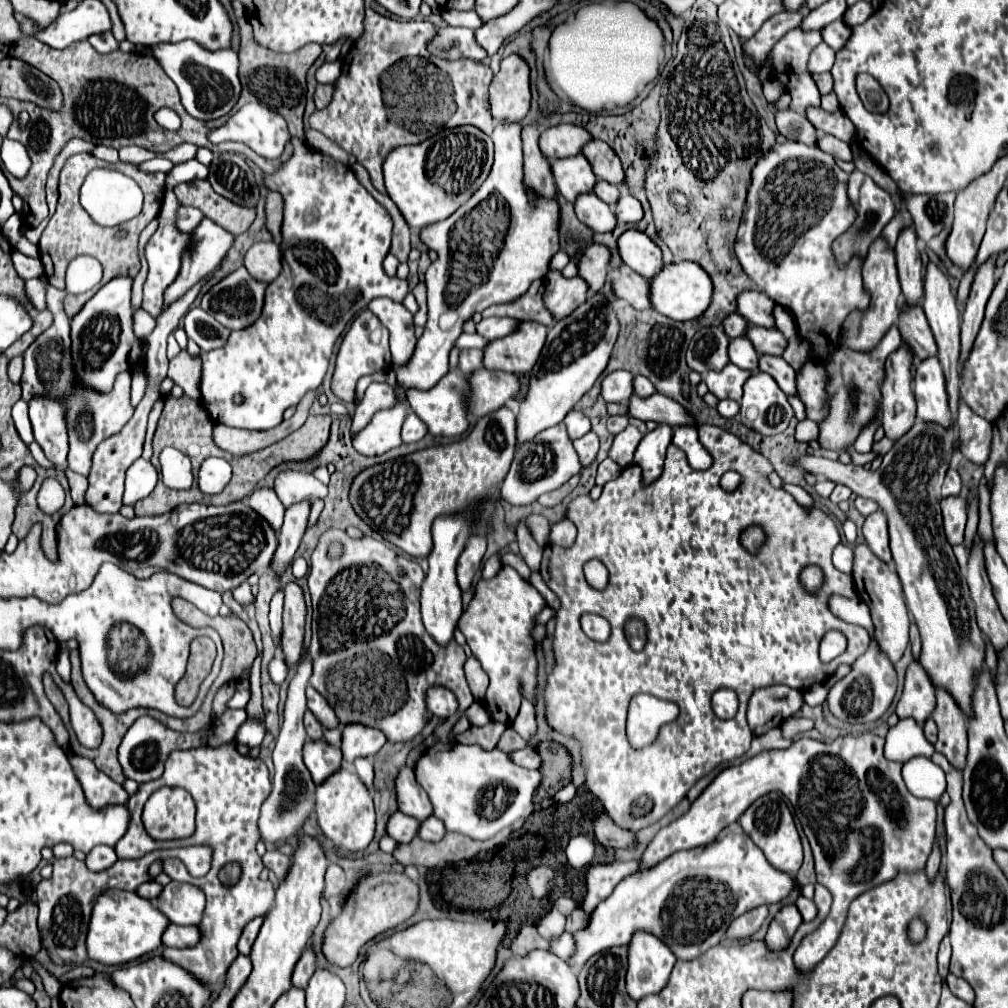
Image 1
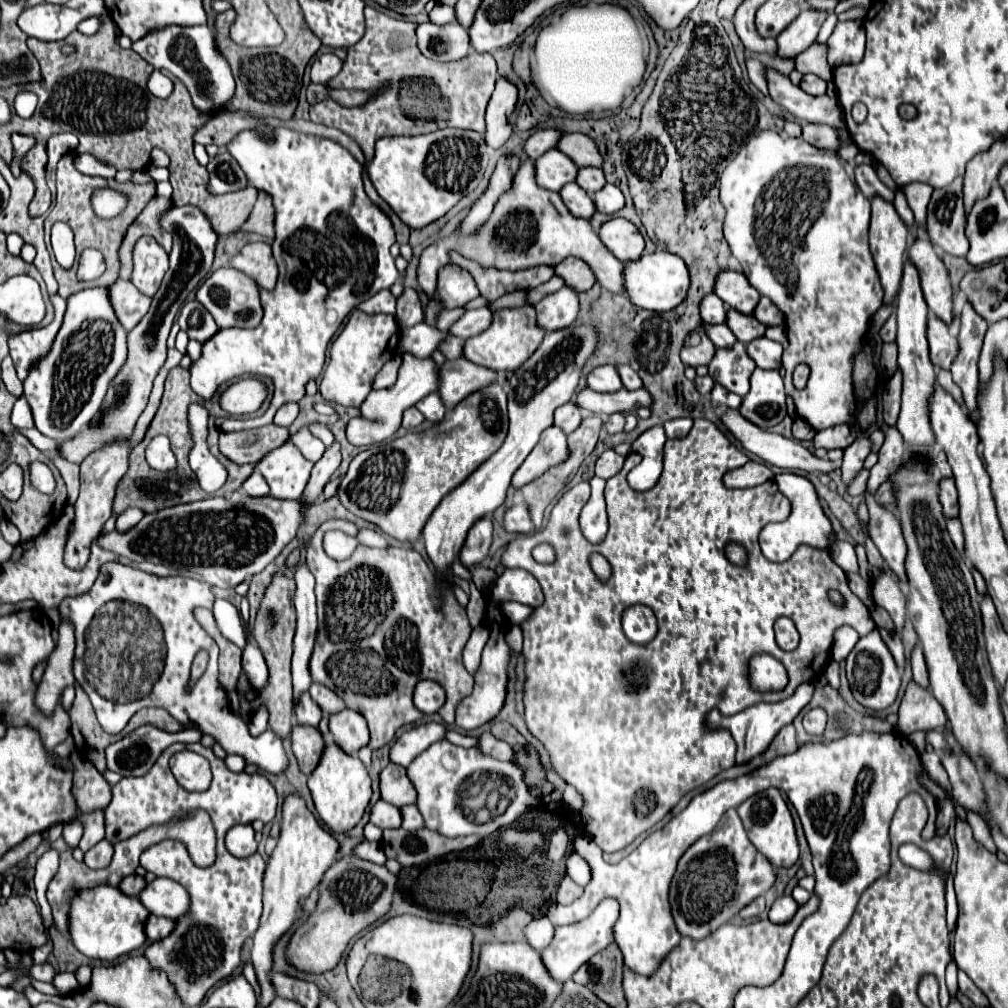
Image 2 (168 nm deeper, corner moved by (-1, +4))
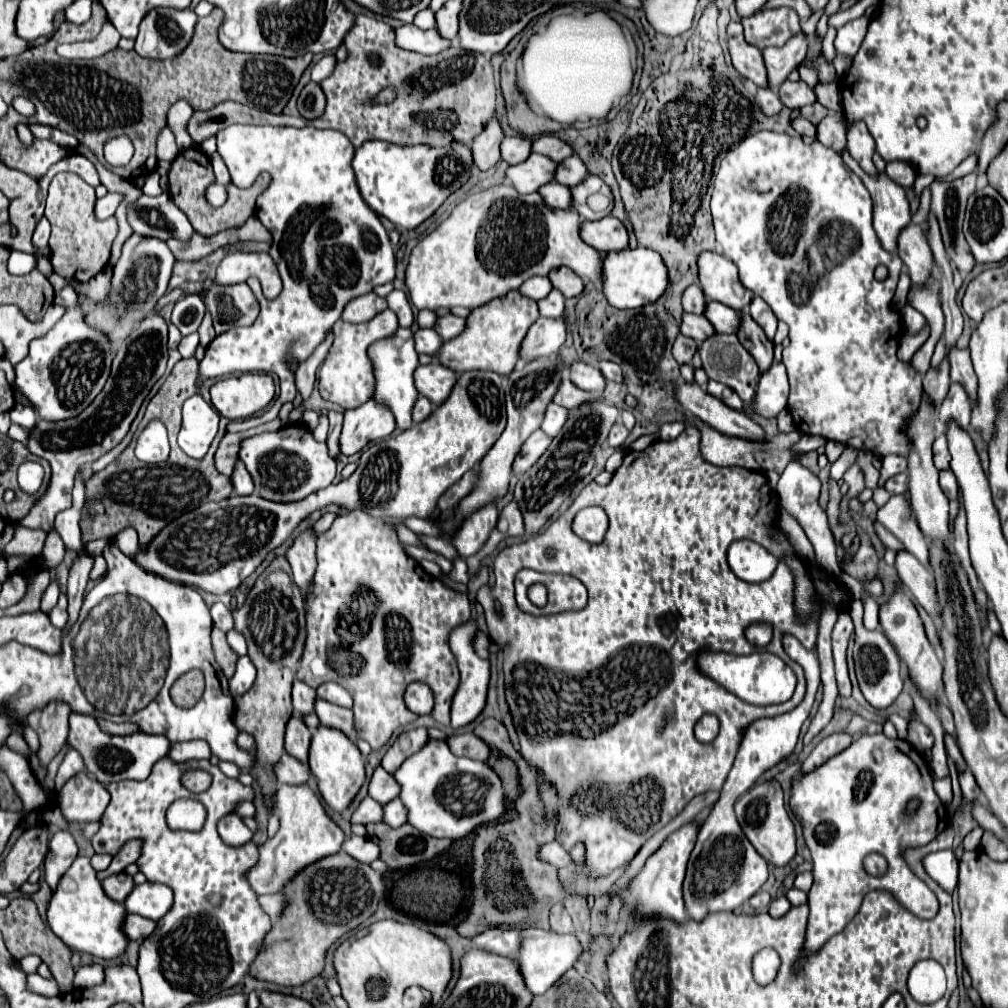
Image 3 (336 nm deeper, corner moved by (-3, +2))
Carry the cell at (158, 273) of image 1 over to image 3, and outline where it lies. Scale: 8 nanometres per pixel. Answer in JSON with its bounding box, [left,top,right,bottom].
[85,237,175,349]

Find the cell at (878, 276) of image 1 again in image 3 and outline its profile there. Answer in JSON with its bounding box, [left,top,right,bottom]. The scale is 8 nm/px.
[843,153,911,251]

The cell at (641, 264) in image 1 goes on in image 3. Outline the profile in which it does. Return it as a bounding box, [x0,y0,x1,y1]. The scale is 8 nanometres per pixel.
[579,215,627,253]

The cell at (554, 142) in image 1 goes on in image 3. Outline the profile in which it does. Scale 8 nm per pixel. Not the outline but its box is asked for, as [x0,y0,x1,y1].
[501,137,531,165]

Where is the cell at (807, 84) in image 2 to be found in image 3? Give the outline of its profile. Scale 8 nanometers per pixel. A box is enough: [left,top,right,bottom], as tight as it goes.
[779,81,815,109]

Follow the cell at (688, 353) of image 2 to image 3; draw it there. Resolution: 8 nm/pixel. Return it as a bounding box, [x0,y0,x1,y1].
[673,335,697,365]

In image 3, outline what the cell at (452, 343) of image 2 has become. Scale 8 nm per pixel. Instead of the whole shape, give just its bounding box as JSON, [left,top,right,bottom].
[415,329,441,355]

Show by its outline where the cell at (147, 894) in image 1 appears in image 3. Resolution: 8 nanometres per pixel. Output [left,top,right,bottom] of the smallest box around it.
[101,873,133,903]

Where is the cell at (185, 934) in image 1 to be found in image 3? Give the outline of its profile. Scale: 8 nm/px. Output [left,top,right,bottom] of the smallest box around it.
[123,913,155,939]

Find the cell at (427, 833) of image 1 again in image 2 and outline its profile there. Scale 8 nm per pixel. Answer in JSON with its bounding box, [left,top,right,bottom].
[403,805,423,831]

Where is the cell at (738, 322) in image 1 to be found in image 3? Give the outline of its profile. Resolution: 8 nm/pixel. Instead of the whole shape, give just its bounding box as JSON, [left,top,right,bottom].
[681,283,705,315]

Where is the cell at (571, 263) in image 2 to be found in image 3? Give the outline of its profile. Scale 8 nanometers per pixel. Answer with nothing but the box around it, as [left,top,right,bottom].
[549,267,583,297]

